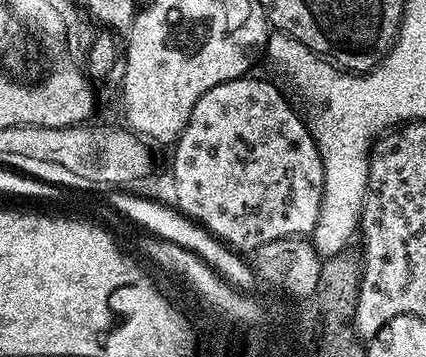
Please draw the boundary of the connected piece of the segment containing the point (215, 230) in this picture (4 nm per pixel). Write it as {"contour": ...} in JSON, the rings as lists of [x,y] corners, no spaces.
{"contour":[[[253,74],[211,86],[175,141],[173,152],[173,196],[178,212],[201,224],[229,248],[253,254],[267,242],[305,238],[319,218],[323,198],[323,162],[309,133],[309,125],[293,113],[285,96],[273,84],[256,80]]]}

